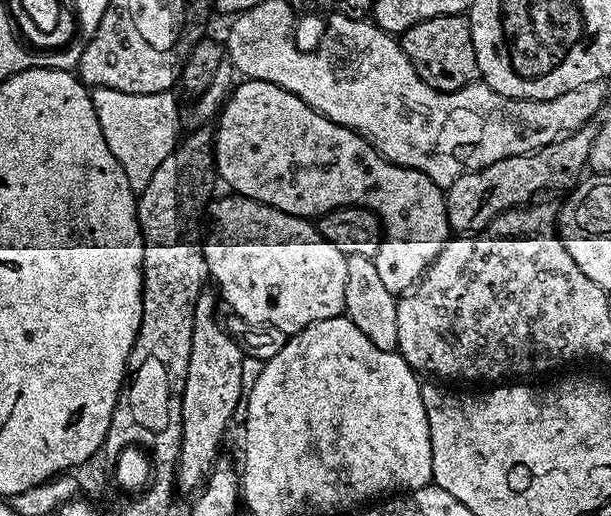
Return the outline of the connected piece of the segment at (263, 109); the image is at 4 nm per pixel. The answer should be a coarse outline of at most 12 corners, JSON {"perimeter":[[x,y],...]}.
{"perimeter":[[270,81],[232,87],[219,182],[287,215],[365,207],[399,297],[450,238],[418,169]]}

